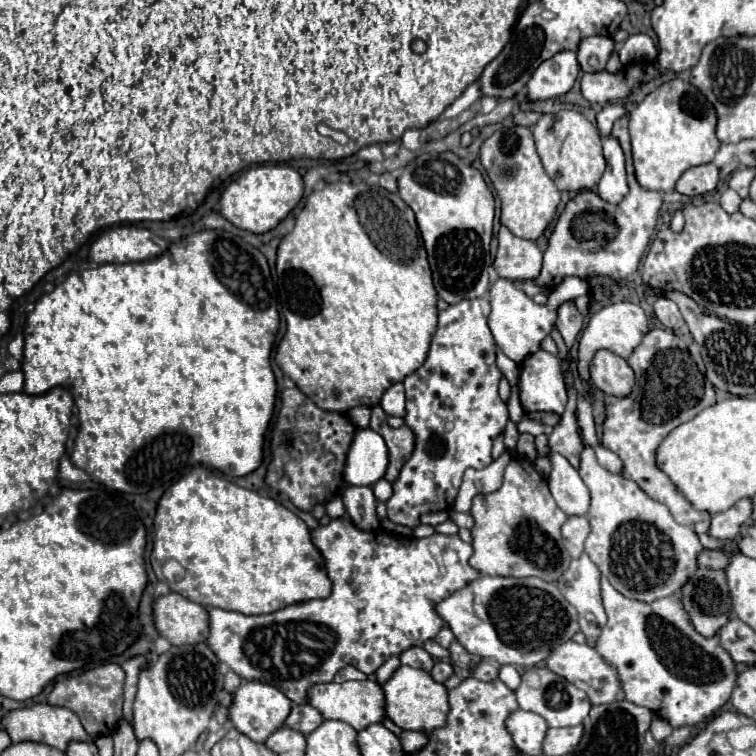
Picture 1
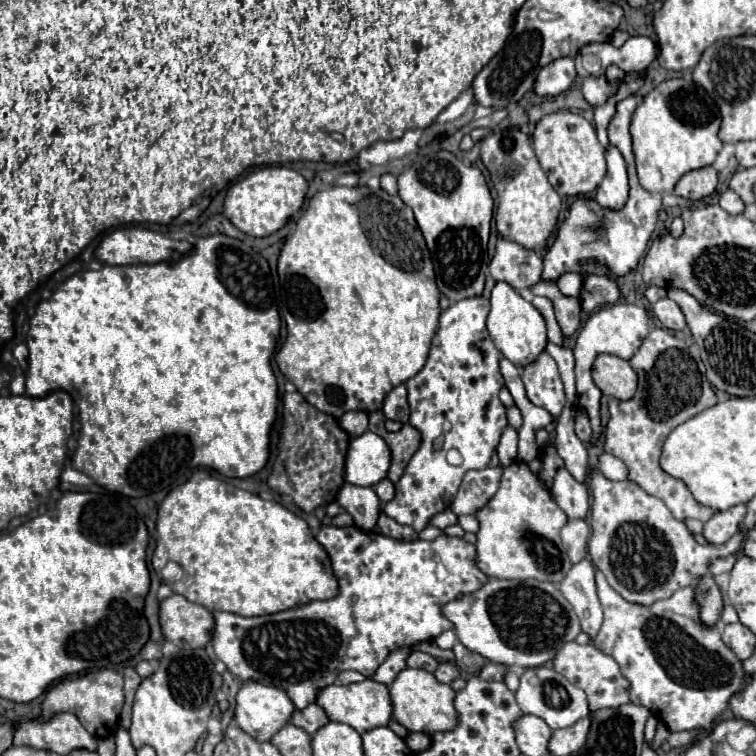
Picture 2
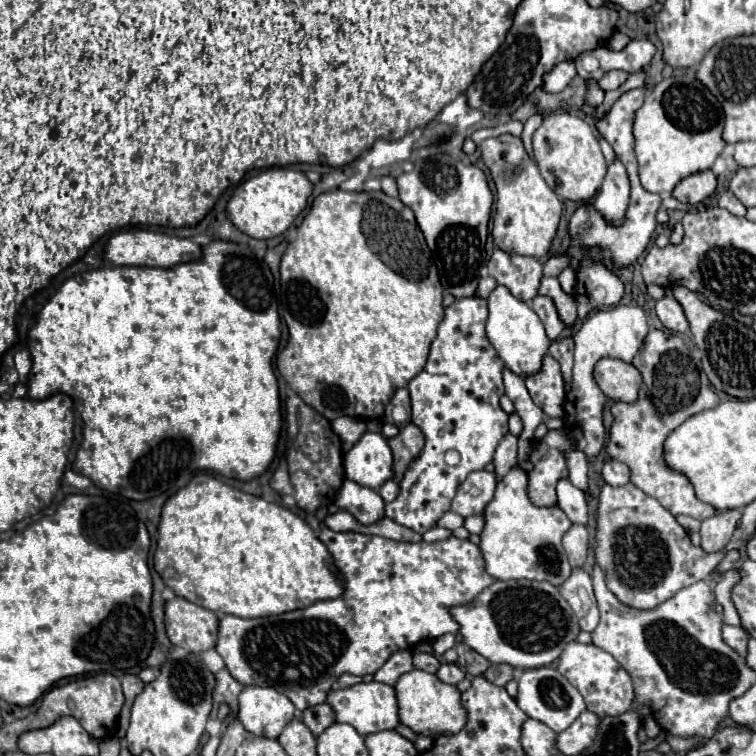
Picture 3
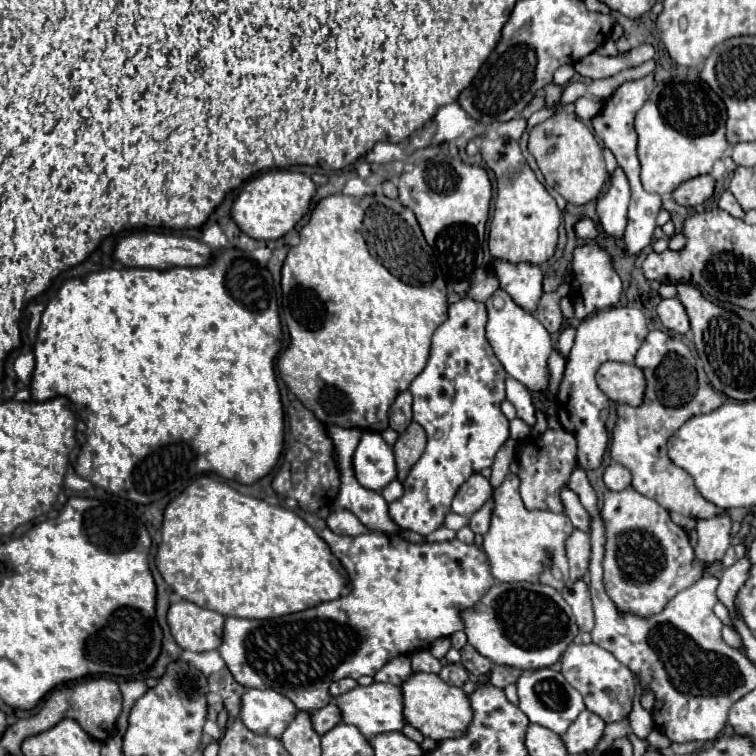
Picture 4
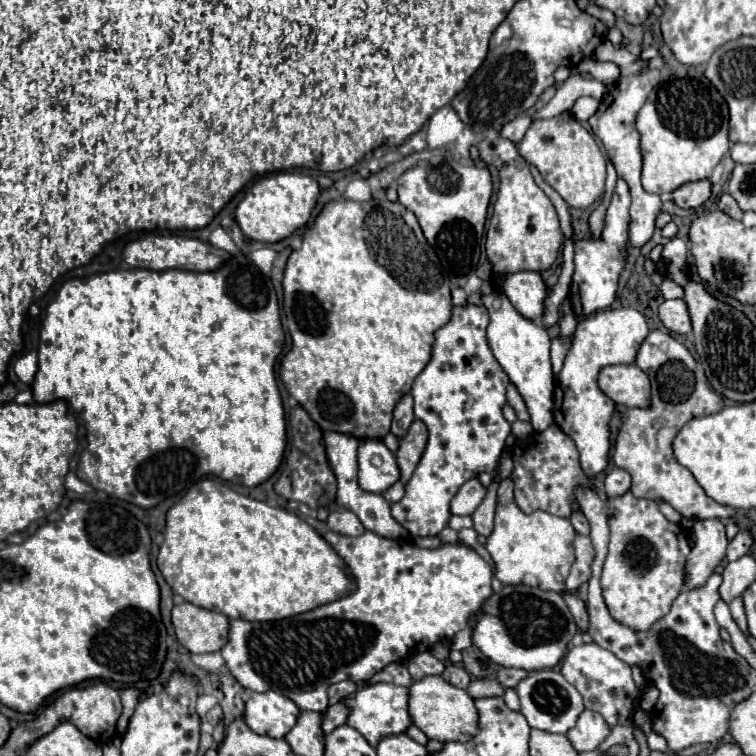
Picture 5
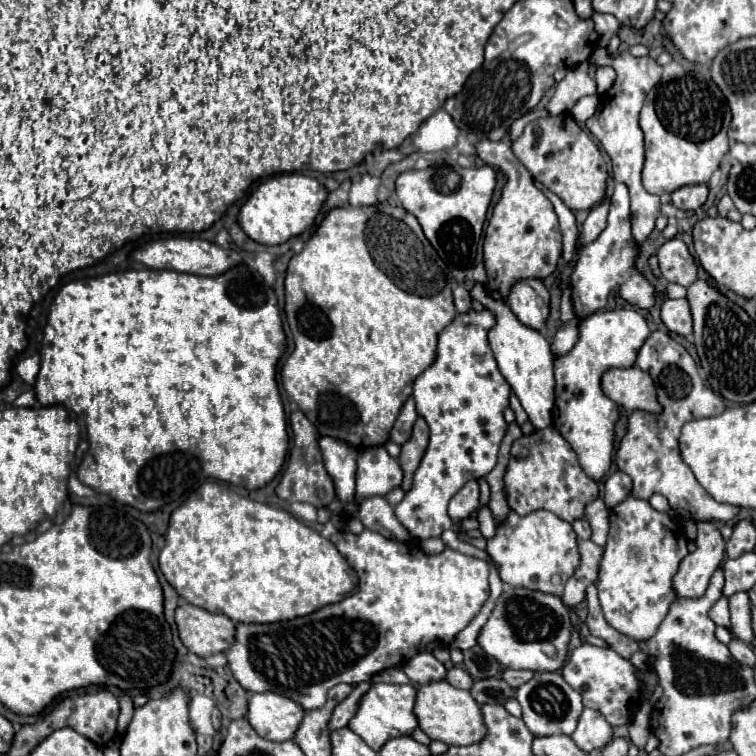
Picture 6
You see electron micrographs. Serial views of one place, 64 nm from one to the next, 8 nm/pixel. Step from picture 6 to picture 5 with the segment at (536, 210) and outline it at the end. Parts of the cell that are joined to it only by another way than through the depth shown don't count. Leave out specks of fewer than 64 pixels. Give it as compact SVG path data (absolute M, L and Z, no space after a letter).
M508 138L496 140L482 140L478 144L480 158L494 166L500 172L500 190L498 200L494 204L494 214L488 224L488 238L486 238L486 254L494 266L496 284L502 284L504 274L518 272L518 270L546 270L558 256L562 232L556 216L556 208L552 206L550 198L538 188L534 182L526 160L520 156L514 142Z

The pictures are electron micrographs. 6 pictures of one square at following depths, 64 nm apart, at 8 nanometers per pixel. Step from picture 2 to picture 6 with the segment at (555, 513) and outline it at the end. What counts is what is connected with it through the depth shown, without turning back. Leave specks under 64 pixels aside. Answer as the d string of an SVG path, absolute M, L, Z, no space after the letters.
M510 510L506 520L498 524L496 534L488 540L486 552L500 566L498 572L502 582L510 586L536 588L556 596L564 592L564 580L568 580L568 576L572 576L576 570L576 564L580 564L572 524L548 510L532 512L528 516L518 516L514 510Z

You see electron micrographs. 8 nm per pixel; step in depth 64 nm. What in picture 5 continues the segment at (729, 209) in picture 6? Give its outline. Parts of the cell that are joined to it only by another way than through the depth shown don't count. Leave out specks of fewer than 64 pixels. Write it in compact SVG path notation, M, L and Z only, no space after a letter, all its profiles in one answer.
M728 192L720 196L720 200L718 200L718 208L720 208L722 212L726 212L728 216L732 216L734 220L742 220L742 214L744 214L744 212L738 208L736 200L734 200Z

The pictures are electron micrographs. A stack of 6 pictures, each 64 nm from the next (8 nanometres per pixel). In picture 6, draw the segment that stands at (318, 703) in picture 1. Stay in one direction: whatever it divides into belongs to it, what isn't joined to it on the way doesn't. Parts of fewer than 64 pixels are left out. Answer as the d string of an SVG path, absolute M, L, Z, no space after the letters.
M374 684L358 702L358 710L354 714L354 718L350 720L348 728L354 730L372 750L380 750L382 744L390 738L396 736L406 736L410 734L418 722L414 716L414 696L416 696L416 686L412 684Z

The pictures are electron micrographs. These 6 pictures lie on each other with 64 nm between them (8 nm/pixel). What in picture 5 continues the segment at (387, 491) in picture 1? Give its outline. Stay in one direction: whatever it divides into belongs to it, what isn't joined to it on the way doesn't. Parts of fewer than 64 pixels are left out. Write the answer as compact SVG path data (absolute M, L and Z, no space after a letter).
M396 482L396 484L392 484L384 494L382 494L390 504L394 504L394 502L398 502L402 496L404 496L404 484L402 482Z

